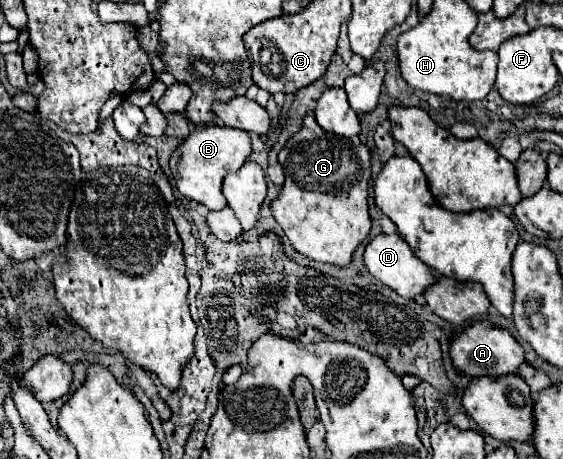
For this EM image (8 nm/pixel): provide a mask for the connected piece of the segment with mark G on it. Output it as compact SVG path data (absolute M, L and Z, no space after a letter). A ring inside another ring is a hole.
M312 112L306 114L302 130L280 152L286 182L282 194L272 202L272 214L296 252L340 268L350 264L354 250L368 238L372 226L368 214L370 160L370 148L358 138L336 138L318 126Z

